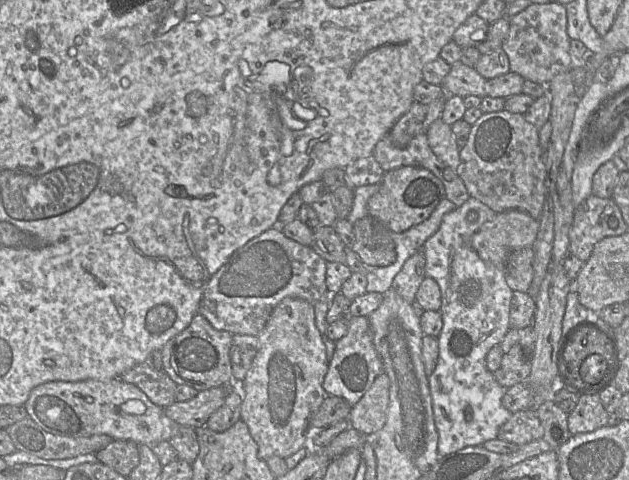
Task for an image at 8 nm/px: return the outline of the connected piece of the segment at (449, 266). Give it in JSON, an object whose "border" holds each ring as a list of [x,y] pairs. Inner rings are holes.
{"border":[[[445,197],[422,223],[401,233],[390,231],[396,247],[396,260],[385,267],[369,268],[365,275],[367,292],[385,294],[392,288],[393,280],[406,260],[422,250],[425,274],[439,285],[443,326],[437,337],[437,364],[428,378],[440,456],[467,446],[482,446],[484,442],[497,438],[500,426],[512,415],[502,405],[507,389],[487,369],[486,355],[494,345],[500,344],[510,329],[513,291],[505,280],[504,270],[484,262],[470,245],[472,235],[496,214],[473,197],[459,207]],[[472,210],[478,213],[475,222],[467,219]]]}

